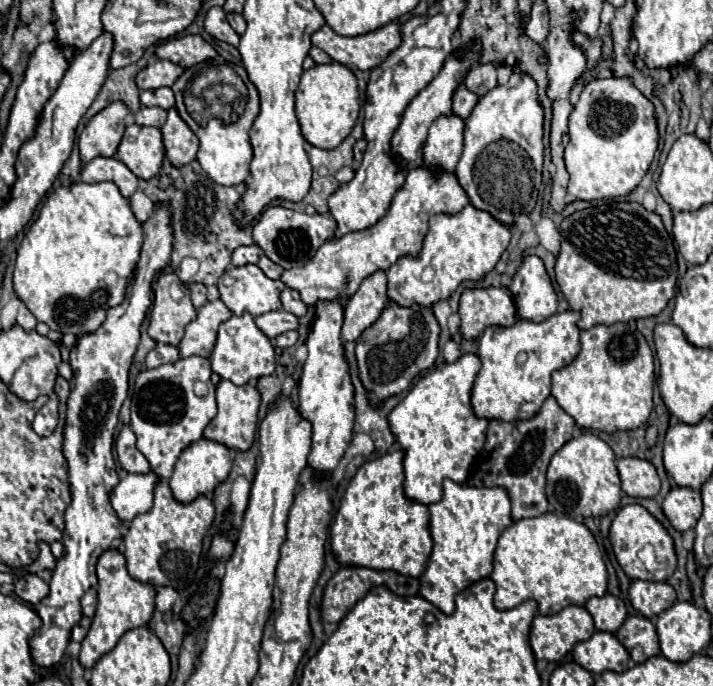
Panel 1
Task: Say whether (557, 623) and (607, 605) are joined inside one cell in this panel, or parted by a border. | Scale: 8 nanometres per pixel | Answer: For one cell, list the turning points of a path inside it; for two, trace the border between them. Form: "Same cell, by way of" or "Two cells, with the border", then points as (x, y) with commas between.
Two cells, with the border (585, 607), (586, 610), (588, 610), (588, 612), (590, 613), (590, 616), (592, 616), (592, 618), (594, 619), (594, 626), (596, 627), (597, 631)

